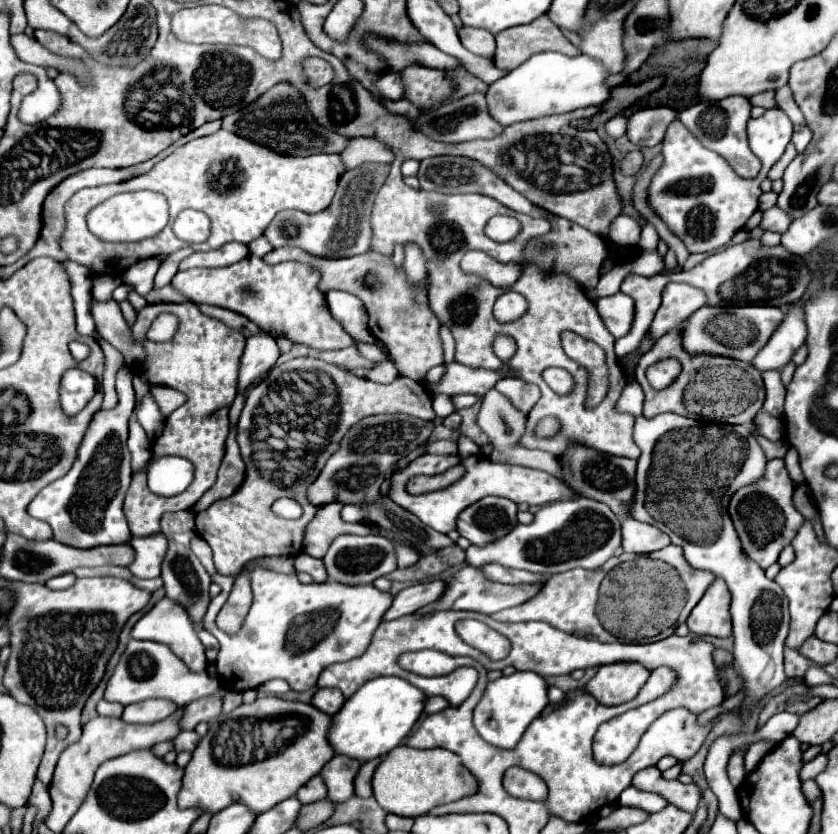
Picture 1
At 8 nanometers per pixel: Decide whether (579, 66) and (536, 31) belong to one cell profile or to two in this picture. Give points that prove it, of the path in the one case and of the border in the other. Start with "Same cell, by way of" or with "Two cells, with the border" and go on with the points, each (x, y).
Two cells, with the border (508, 71), (514, 70), (523, 62), (529, 60), (531, 56), (541, 52), (557, 51), (570, 57), (580, 56), (582, 53)

